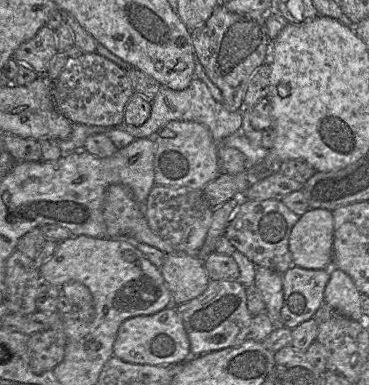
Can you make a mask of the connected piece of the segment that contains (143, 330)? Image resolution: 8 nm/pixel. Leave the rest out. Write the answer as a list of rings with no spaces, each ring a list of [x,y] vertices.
[[[169,307],[152,315],[140,315],[122,322],[113,354],[124,362],[141,365],[180,364],[191,356],[190,342],[177,309]]]

